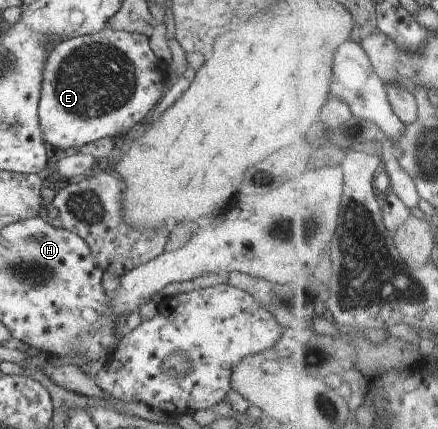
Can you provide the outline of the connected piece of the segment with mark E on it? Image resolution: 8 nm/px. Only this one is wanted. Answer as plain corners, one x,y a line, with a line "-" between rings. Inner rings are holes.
109,27
95,35
77,36
57,44
47,57
38,119
42,137
60,154
79,151
89,143
135,131
143,119
161,100
168,85
169,65
158,59
142,34
113,31

